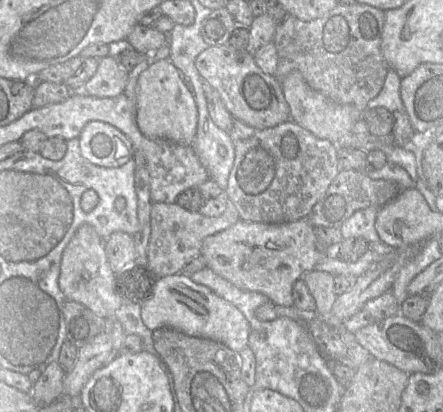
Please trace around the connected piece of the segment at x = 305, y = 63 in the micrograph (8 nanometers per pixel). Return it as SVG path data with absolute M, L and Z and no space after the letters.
M339 4L326 17L314 21L303 21L289 15L278 23L273 42L278 53L276 77L282 80L291 71L299 71L307 84L330 100L340 104L351 104L361 111L368 108L368 102L383 88L388 65L381 49L382 32L386 11L368 4Z

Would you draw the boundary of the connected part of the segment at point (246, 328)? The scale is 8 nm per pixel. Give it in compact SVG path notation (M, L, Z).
M182 272L159 278L151 297L141 304L141 318L151 331L163 327L173 328L191 337L220 342L236 353L248 346L250 326L243 313Z

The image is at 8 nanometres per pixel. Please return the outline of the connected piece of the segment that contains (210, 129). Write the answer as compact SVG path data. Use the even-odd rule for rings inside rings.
M204 107L205 124L203 129L196 130L191 147L204 166L210 179L213 179L224 191L235 159L235 147L228 132L217 126ZM223 145L227 155L221 156L218 147Z

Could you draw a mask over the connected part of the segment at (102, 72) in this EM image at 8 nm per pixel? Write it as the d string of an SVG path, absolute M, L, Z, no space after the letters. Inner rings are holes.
M111 54L100 59L95 74L86 82L83 92L94 97L116 97L124 93L129 72Z

